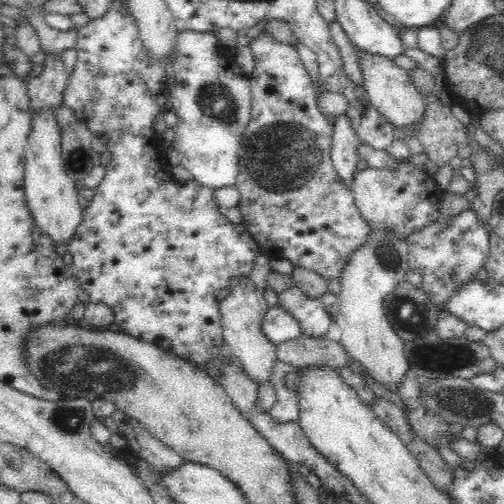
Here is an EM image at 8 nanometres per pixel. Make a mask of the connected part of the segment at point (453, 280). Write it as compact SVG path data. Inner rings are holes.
M471 208L452 216L446 223L437 219L408 234L410 271L422 276L418 286L434 305L443 309L452 293L461 284L474 280L479 270L484 268L489 253L489 235Z

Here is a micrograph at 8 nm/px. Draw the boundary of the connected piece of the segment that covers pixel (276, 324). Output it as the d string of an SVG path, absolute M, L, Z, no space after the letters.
M279 305L266 312L262 322L262 333L276 346L288 340L296 340L302 335L298 320Z

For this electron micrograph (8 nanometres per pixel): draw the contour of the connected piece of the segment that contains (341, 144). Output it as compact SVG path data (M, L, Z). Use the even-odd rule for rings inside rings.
M340 115L335 118L333 122L333 134L332 134L332 146L331 146L331 161L336 169L337 175L350 187L352 182L352 176L356 172L356 163L359 160L358 145L360 145L360 139L357 135L357 131L353 128L348 115Z

